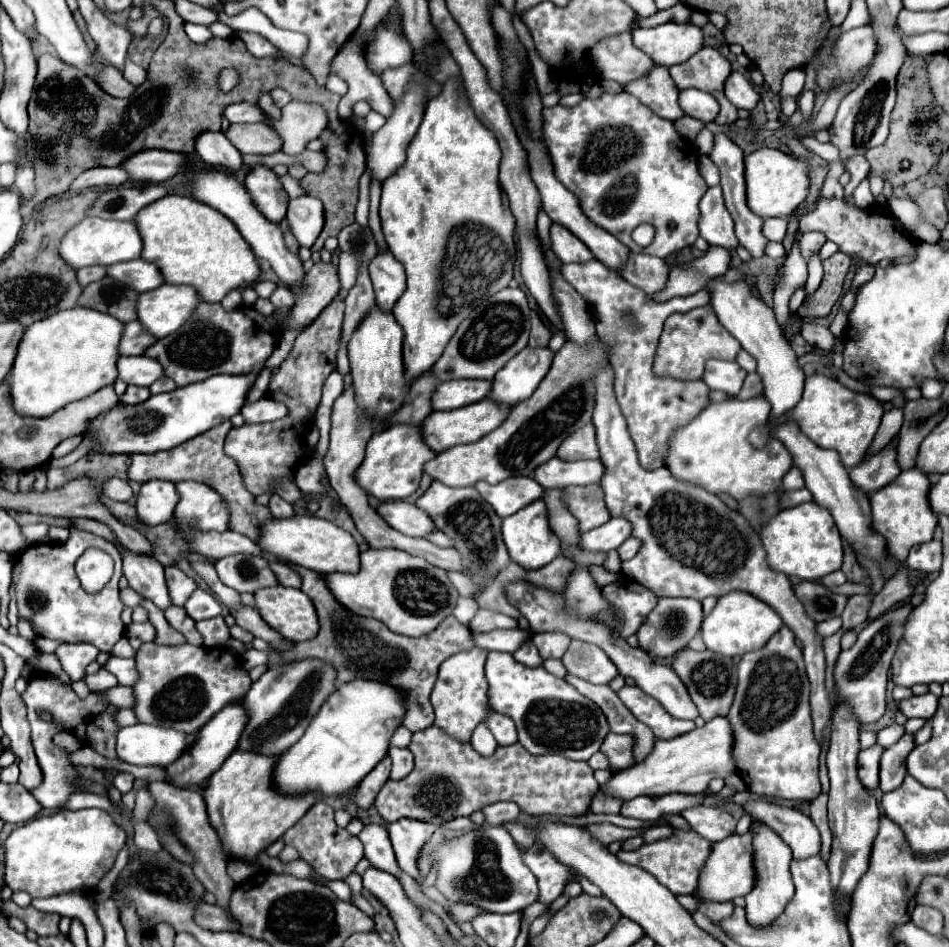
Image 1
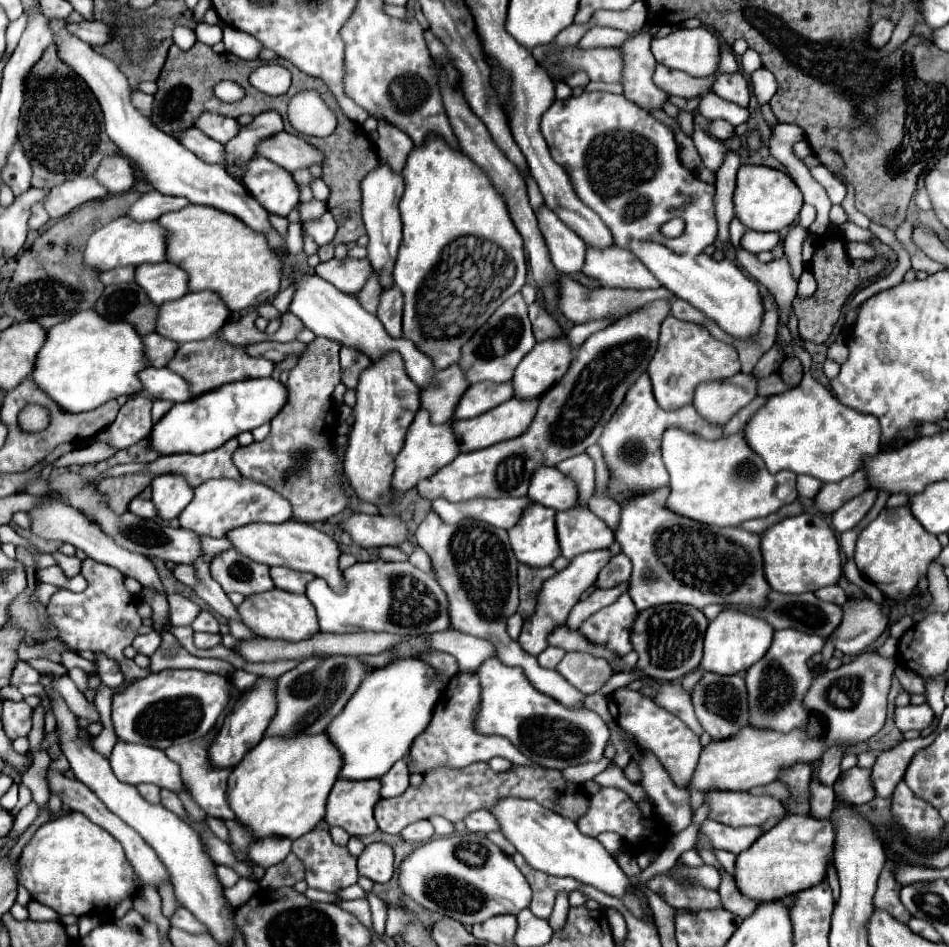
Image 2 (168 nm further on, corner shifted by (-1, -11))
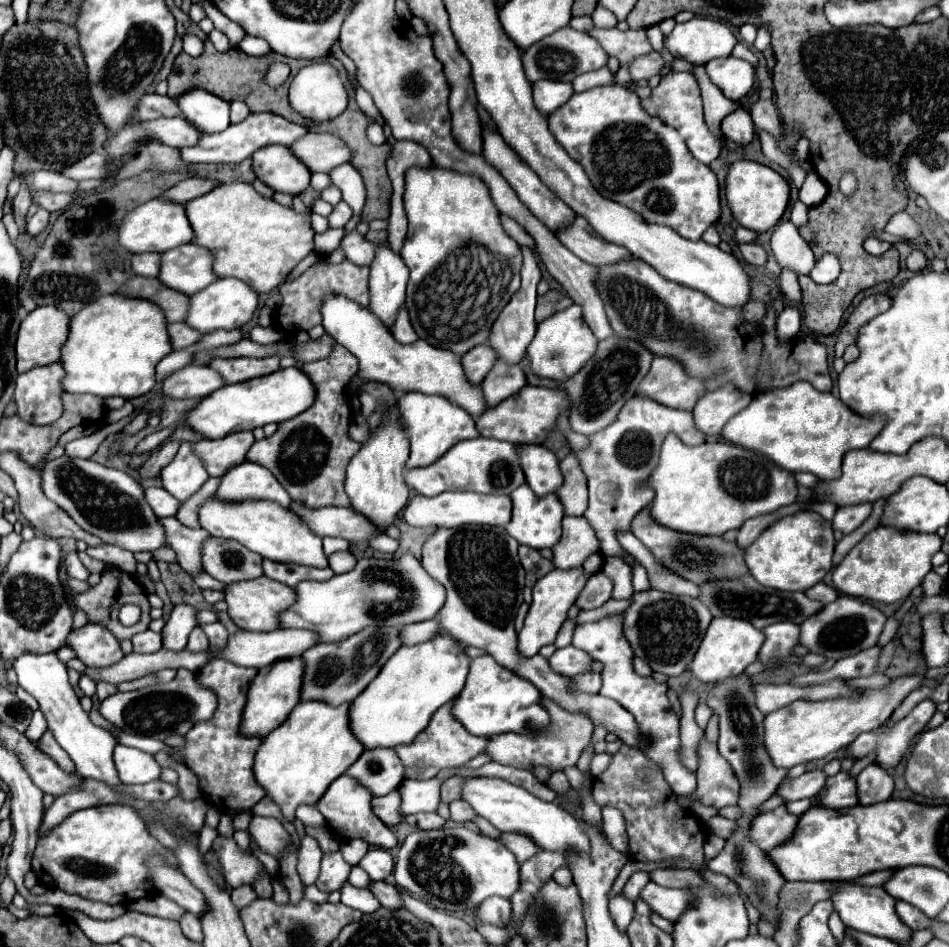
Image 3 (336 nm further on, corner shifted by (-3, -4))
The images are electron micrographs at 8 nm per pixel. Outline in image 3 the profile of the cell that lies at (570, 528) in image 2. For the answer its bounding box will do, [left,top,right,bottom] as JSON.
[552,516,600,570]

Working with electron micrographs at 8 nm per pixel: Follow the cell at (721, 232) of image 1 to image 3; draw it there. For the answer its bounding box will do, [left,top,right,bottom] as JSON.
[692,64,738,134]

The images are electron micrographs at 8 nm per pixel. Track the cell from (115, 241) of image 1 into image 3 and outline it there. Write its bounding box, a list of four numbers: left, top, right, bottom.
[118,198,194,254]

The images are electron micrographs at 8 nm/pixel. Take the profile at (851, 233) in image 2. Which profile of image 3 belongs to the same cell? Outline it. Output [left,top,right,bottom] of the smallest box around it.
[886,212,922,240]

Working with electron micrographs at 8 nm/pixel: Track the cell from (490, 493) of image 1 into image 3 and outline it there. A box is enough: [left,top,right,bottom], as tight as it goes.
[404,492,512,528]

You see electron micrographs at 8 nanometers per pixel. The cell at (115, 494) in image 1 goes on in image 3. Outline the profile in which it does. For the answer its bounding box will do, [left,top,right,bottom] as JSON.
[146,488,180,518]

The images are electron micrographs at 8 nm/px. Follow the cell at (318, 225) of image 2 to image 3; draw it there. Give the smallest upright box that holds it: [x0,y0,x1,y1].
[328,202,352,228]

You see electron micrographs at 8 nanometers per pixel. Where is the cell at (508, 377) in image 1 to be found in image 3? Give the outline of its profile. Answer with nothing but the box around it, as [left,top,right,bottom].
[526,304,598,382]

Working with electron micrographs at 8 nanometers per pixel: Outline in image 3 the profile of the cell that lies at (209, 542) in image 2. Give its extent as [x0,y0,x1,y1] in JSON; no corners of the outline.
[158,518,210,574]

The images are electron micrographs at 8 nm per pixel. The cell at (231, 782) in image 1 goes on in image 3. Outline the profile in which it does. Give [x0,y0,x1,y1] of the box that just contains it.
[254,702,364,822]

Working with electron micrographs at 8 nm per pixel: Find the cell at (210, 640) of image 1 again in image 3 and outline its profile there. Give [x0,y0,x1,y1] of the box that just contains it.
[186,626,208,652]

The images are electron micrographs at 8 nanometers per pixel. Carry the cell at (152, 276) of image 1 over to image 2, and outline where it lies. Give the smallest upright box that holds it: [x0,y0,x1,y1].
[134,263,188,305]

